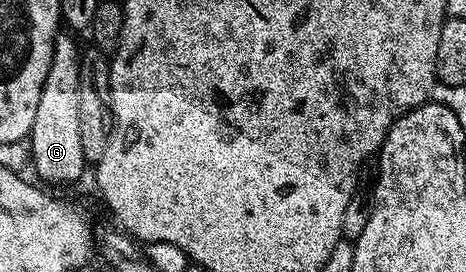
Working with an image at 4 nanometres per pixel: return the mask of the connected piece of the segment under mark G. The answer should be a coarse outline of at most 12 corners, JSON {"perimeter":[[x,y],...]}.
{"perimeter":[[52,40],[36,98],[31,169],[48,182],[84,174],[81,47]]}

